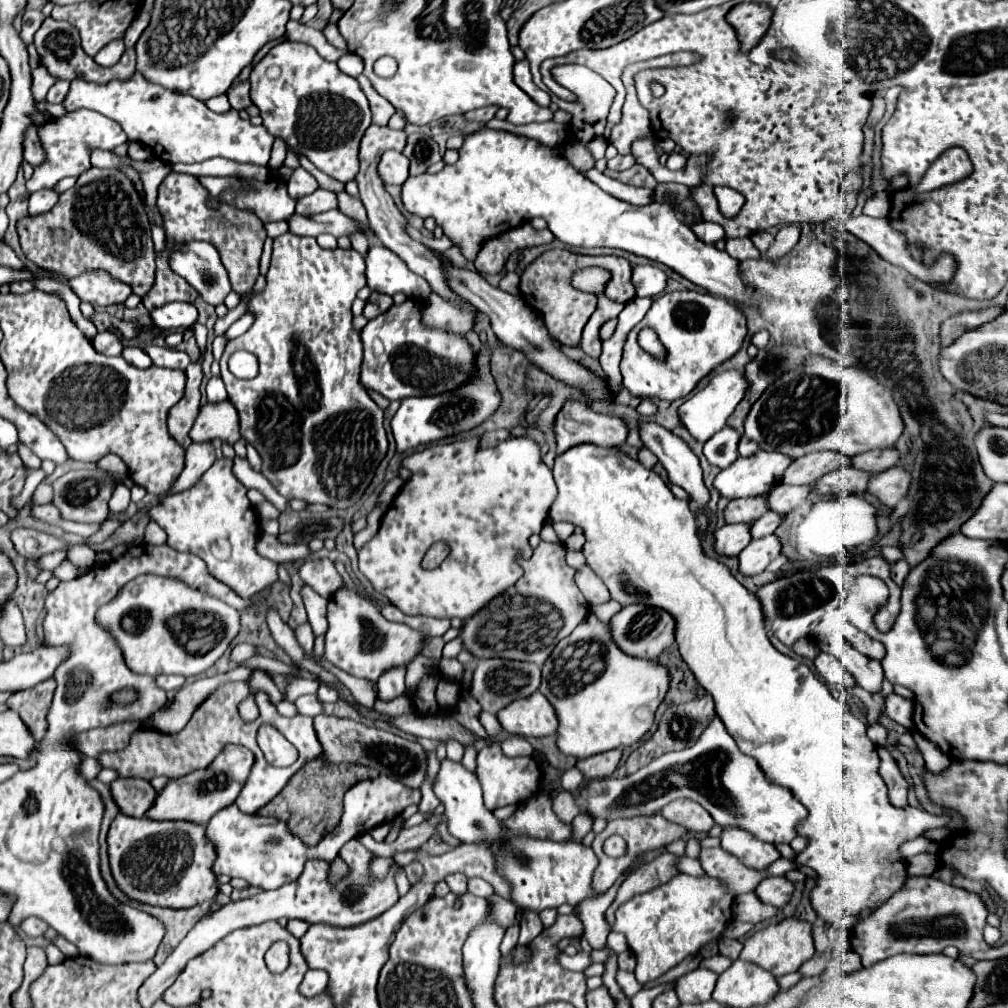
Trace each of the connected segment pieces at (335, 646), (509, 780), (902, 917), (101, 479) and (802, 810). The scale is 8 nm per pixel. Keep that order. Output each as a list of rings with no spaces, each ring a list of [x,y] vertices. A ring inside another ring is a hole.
[[[341,588],[331,596],[327,606],[327,620],[329,628],[325,634],[325,658],[347,674],[365,678],[369,682],[377,682],[379,676],[389,668],[407,668],[409,662],[423,652],[427,640],[421,632],[405,624],[385,620],[371,600],[349,588]]]
[[[491,742],[479,750],[475,774],[483,786],[485,806],[491,810],[507,806],[507,804],[525,802],[541,790],[541,768],[539,768],[539,764],[531,756],[525,756],[525,758],[505,756],[499,742]]]
[[[909,876],[901,892],[895,892],[891,900],[877,908],[867,920],[853,926],[851,946],[861,956],[865,968],[895,954],[941,954],[947,946],[955,946],[963,956],[975,960],[1005,958],[1001,946],[989,946],[983,940],[985,918],[987,908],[981,896],[935,878]]]
[[[81,468],[81,470],[71,470],[67,474],[63,474],[61,478],[57,478],[53,482],[53,504],[61,510],[63,518],[73,520],[73,522],[97,522],[101,524],[107,518],[107,502],[115,490],[117,478],[109,476],[109,472],[101,470],[101,468]]]
[[[719,716],[711,720],[697,744],[679,752],[667,752],[631,776],[593,780],[581,790],[579,798],[587,802],[589,814],[607,820],[653,814],[671,800],[693,798],[703,804],[723,828],[743,828],[771,844],[789,844],[797,836],[799,820],[807,816],[807,808],[791,796],[789,788],[767,780],[757,760],[737,748]]]

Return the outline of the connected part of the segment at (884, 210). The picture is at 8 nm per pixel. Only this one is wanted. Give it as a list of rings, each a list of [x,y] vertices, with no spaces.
[[[875,192],[863,206],[863,214],[877,216],[877,218],[887,218],[889,210],[891,210],[889,192]]]

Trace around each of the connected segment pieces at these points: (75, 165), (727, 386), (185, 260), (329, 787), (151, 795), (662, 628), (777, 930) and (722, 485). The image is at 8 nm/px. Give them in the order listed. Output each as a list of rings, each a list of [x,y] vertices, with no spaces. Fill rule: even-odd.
[[[75,110],[75,112],[67,112],[61,118],[51,118],[37,128],[37,134],[39,134],[41,146],[45,148],[45,160],[43,160],[43,164],[39,164],[35,168],[33,176],[27,180],[29,192],[53,188],[61,178],[79,176],[85,170],[89,170],[91,168],[91,162],[89,162],[91,150],[95,150],[95,148],[113,150],[119,144],[127,142],[127,136],[117,122],[105,118],[99,112],[91,112],[91,110]]]
[[[727,370],[727,372],[715,374],[703,390],[693,394],[689,400],[685,400],[679,406],[681,424],[691,432],[693,438],[697,438],[699,442],[707,442],[715,432],[719,432],[725,426],[727,418],[733,414],[735,406],[741,402],[745,390],[747,390],[747,380],[743,378],[741,372]]]
[[[187,242],[183,246],[175,246],[171,268],[185,278],[207,304],[219,306],[231,292],[227,272],[215,246],[209,242]]]
[[[317,758],[309,764],[305,764],[305,768],[301,768],[301,772],[297,772],[297,776],[293,776],[289,780],[289,784],[281,790],[281,796],[275,796],[269,804],[265,804],[265,808],[261,808],[259,814],[277,816],[279,820],[283,820],[287,824],[291,834],[301,838],[303,844],[315,846],[325,838],[327,832],[331,832],[341,822],[343,794],[355,782],[371,776],[371,770],[373,768],[357,766],[357,764],[323,766],[323,762]]]
[[[117,778],[111,782],[111,796],[125,816],[143,818],[155,800],[155,790],[145,780]]]
[[[635,604],[635,606],[625,606],[621,612],[617,612],[611,622],[607,624],[613,642],[617,648],[633,658],[641,660],[657,660],[673,642],[675,642],[675,620],[669,612],[645,604]],[[655,616],[655,620],[653,620]]]
[[[789,918],[789,920],[783,920],[783,922],[775,924],[775,926],[769,926],[765,930],[755,932],[753,936],[749,936],[745,940],[745,944],[743,944],[743,950],[741,950],[739,960],[753,962],[753,964],[765,968],[767,972],[771,972],[775,978],[779,978],[779,976],[797,972],[799,966],[805,960],[809,960],[813,954],[815,954],[813,926],[809,922],[797,920],[797,918]]]
[[[759,450],[757,454],[739,458],[729,468],[721,470],[713,480],[713,486],[723,498],[729,500],[761,496],[781,480],[789,464],[791,458],[785,454]]]

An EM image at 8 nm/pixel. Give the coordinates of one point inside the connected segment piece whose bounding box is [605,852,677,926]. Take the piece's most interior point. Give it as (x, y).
(662, 869)

